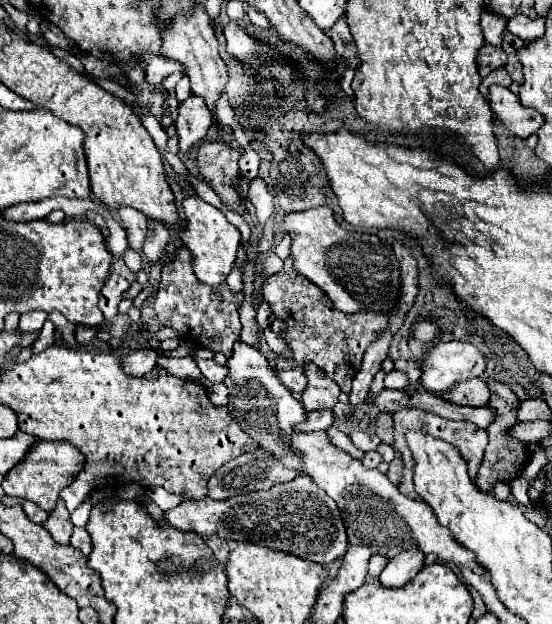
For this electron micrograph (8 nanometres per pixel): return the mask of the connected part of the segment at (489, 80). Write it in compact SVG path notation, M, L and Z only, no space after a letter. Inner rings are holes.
M502 67L502 69L496 69L496 71L492 71L492 73L482 81L482 85L480 85L480 93L482 93L484 97L488 97L488 87L494 85L494 83L504 85L504 87L510 87L512 77L510 77L510 73L508 73L504 67Z

